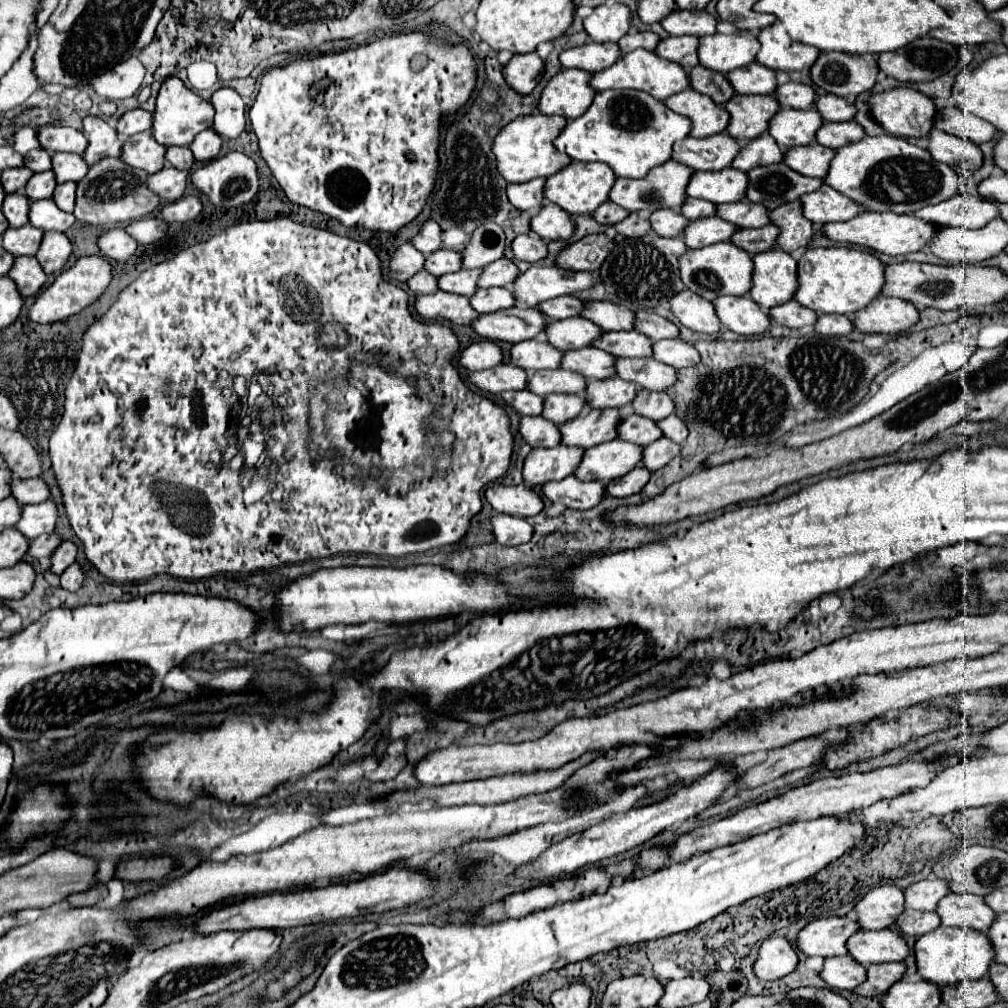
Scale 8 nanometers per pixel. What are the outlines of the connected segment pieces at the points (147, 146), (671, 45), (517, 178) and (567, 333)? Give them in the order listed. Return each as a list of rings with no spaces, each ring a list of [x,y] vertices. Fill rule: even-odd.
[[[151,131],[137,133],[123,143],[119,159],[135,169],[143,169],[147,173],[157,173],[165,165],[165,147],[155,143]]]
[[[667,37],[659,41],[659,45],[655,47],[655,55],[681,65],[685,71],[691,71],[699,63],[699,59],[695,57],[697,43],[697,37]]]
[[[533,113],[527,117],[517,117],[507,123],[497,137],[493,139],[493,155],[497,159],[497,171],[507,183],[525,183],[537,177],[551,177],[557,171],[565,169],[571,159],[565,153],[559,153],[553,147],[553,139],[561,133],[565,121],[563,117],[543,117],[541,113]]]
[[[569,317],[563,321],[547,321],[545,335],[547,343],[551,343],[559,351],[589,347],[595,337],[599,337],[599,327],[591,325],[591,321],[583,321],[581,317]]]

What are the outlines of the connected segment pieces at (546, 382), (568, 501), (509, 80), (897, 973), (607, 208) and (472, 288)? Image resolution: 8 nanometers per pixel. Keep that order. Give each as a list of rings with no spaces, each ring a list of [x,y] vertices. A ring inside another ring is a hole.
[[[547,369],[547,371],[535,371],[527,379],[527,389],[535,395],[551,395],[551,393],[571,393],[571,395],[583,395],[585,381],[579,377],[579,373],[567,373],[565,369]]]
[[[565,477],[563,481],[547,481],[541,491],[553,501],[569,509],[591,509],[603,499],[605,485],[599,481],[579,481],[577,477]]]
[[[537,53],[513,55],[511,61],[503,65],[505,83],[521,95],[531,93],[533,87],[539,83],[541,75],[543,75],[543,59],[539,59]]]
[[[881,963],[867,967],[867,979],[855,987],[853,993],[865,997],[883,995],[893,983],[897,983],[905,973],[905,963]]]
[[[605,201],[603,205],[599,205],[595,211],[593,211],[593,219],[601,225],[615,225],[619,221],[623,221],[627,217],[627,209],[619,209],[619,205],[615,205],[613,201]]]
[[[461,269],[461,271],[447,273],[447,275],[439,277],[437,279],[437,287],[441,291],[447,291],[447,293],[471,297],[471,293],[477,291],[477,285],[475,285],[477,279],[479,279],[479,269],[469,269],[469,271]]]

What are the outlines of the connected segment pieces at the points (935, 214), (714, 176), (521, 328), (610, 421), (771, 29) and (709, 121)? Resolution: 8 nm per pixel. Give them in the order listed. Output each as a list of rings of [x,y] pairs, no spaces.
[[[955,195],[937,205],[915,211],[915,217],[935,227],[969,227],[979,229],[997,217],[997,205],[979,195]]]
[[[727,167],[721,171],[695,171],[685,193],[687,197],[705,199],[719,205],[743,201],[743,189],[747,189],[747,173]]]
[[[511,307],[487,315],[479,315],[471,321],[471,329],[489,341],[507,341],[519,343],[525,339],[533,339],[543,333],[543,313],[537,309],[521,309]]]
[[[591,409],[559,427],[561,443],[571,447],[589,449],[599,443],[615,439],[615,421],[619,419],[617,409]]]
[[[779,21],[761,29],[757,39],[759,39],[761,49],[755,61],[769,69],[779,69],[779,71],[809,69],[815,63],[815,57],[819,55],[817,49],[791,41],[783,25],[779,25]]]
[[[685,89],[663,101],[671,111],[685,115],[691,121],[691,137],[709,137],[721,133],[729,123],[729,113],[721,105],[715,105],[711,97],[693,89]]]

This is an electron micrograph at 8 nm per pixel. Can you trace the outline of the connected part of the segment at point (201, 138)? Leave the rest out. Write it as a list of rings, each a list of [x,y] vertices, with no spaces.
[[[205,129],[203,133],[199,133],[193,143],[189,145],[189,149],[193,151],[195,161],[199,163],[209,163],[211,159],[217,157],[219,149],[221,149],[223,139],[217,133],[211,133],[211,129]]]

